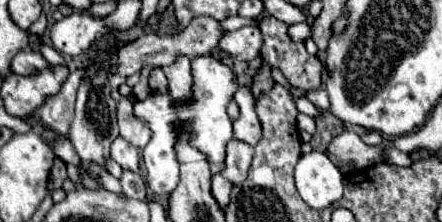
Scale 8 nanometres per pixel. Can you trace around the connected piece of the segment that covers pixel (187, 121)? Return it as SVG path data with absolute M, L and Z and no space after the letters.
M212 54L192 58L190 70L192 70L194 84L192 84L192 96L188 102L178 104L172 100L170 92L164 92L164 94L150 94L146 100L142 102L138 100L134 104L134 114L146 120L148 126L152 128L152 140L144 146L142 160L148 172L148 188L160 198L168 198L170 192L174 192L174 188L180 182L180 162L176 158L176 142L182 130L192 134L188 142L190 146L194 146L206 156L212 174L218 174L224 170L226 146L232 140L232 120L226 114L226 106L234 98L234 92L238 90L234 72Z

